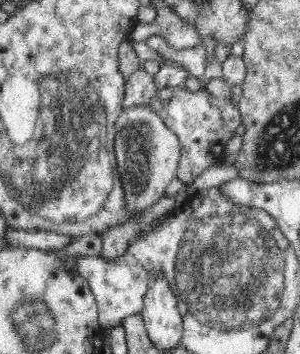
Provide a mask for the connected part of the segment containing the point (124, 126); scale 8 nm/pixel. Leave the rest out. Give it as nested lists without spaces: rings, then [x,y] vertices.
[[[149,105],[123,106],[120,116],[115,124],[115,145],[113,150],[116,155],[116,170],[126,194],[126,209],[128,213],[137,213],[138,210],[151,208],[160,199],[165,197],[165,189],[169,182],[177,178],[182,145],[179,137],[172,129],[168,128],[159,113],[152,111]]]

